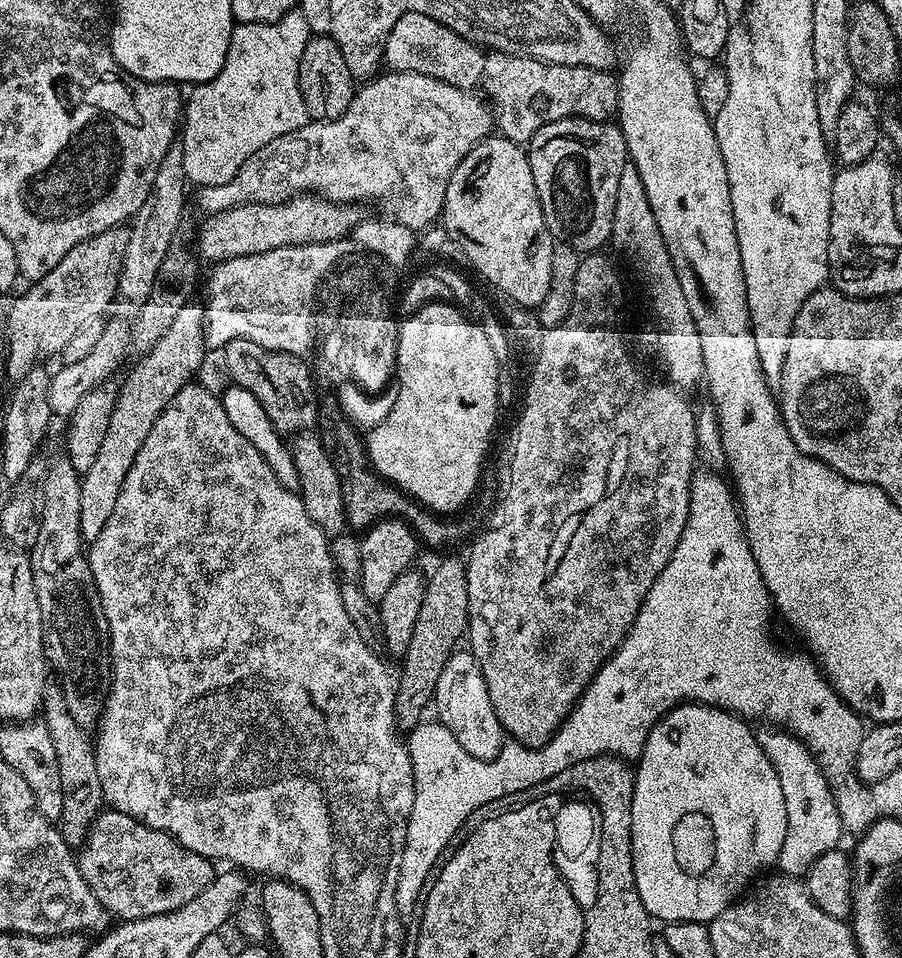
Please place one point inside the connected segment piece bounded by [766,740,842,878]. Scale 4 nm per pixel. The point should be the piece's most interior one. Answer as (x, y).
(813, 825)

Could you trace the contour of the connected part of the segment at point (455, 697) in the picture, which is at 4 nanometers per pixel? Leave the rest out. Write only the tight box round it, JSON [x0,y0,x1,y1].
[434,651,506,762]

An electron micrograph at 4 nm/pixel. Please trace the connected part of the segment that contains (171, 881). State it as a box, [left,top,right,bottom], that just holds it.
[82,810,214,921]

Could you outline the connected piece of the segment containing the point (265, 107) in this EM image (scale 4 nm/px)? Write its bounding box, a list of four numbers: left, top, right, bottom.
[182,10,310,186]

